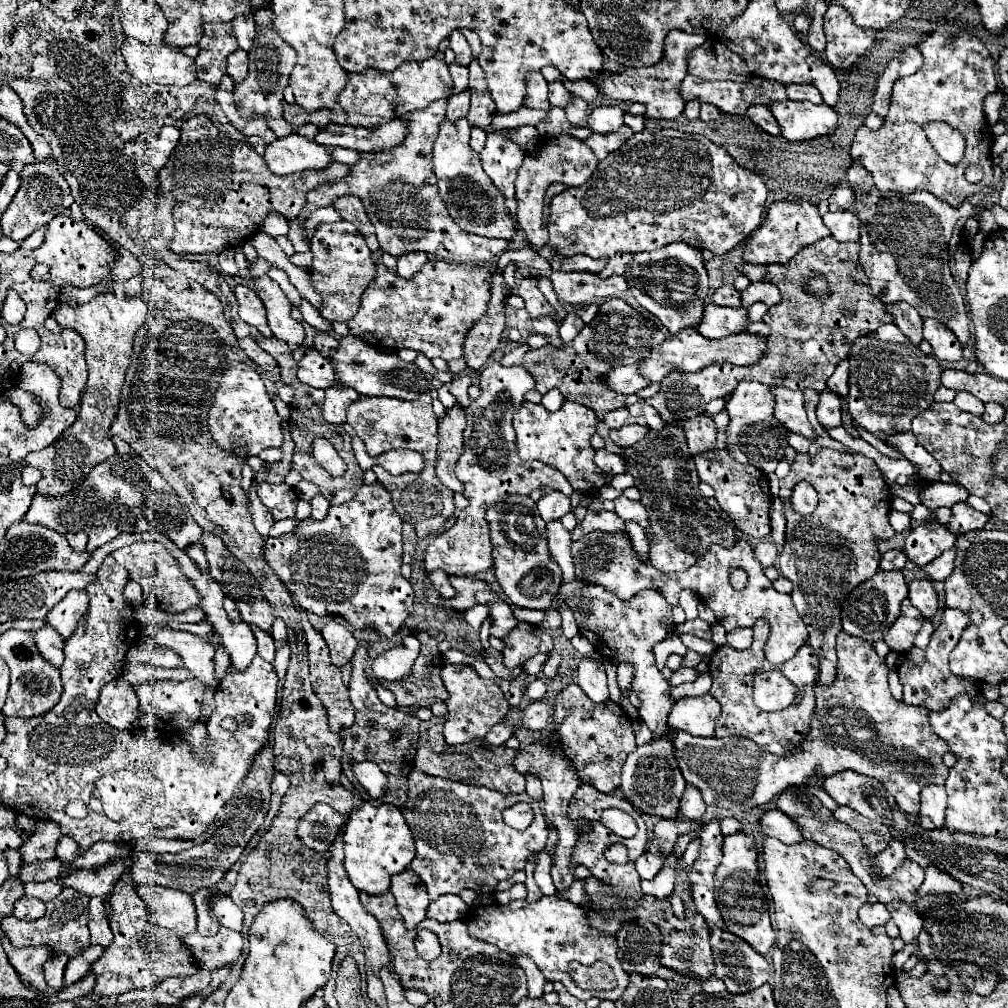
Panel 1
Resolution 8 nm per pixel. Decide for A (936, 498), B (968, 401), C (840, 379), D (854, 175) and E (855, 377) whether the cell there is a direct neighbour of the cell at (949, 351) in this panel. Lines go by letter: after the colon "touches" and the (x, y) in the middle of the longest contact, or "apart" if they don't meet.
A: apart
B: apart
C: apart
D: touches (946, 327)
E: touches (938, 358)

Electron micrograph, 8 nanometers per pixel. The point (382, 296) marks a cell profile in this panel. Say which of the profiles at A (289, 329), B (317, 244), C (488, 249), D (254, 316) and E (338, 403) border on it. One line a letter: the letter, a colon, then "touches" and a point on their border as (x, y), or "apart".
A: apart
B: touches (364, 291)
C: touches (453, 262)
D: apart
E: apart

